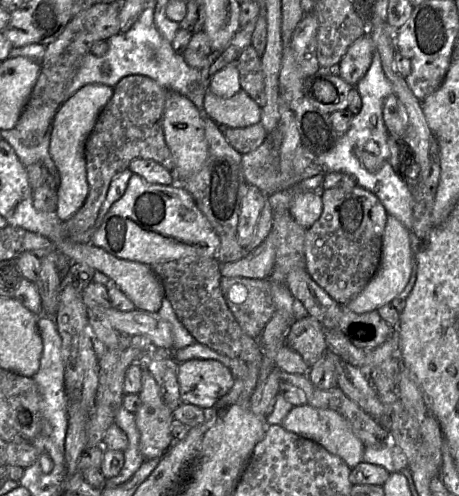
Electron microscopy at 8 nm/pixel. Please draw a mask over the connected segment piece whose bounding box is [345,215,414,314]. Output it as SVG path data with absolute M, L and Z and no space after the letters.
M387 215L378 270L365 288L354 299L345 304L347 308L361 314L376 311L378 308L391 303L407 285L413 268L413 259L410 231L397 218Z

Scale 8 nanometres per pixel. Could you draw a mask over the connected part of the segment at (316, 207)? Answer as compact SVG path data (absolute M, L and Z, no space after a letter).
M295 188L287 211L296 223L307 229L313 225L322 213L322 200L315 191L303 191Z

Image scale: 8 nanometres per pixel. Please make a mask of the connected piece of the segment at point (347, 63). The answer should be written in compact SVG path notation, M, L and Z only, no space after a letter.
M367 35L362 36L348 48L338 63L337 75L355 87L371 65L374 53L371 38Z

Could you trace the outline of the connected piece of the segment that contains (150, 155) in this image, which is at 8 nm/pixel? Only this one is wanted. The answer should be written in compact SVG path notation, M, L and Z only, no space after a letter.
M142 75L126 76L116 84L112 98L100 112L86 141L89 193L82 207L69 220L63 221L64 237L84 232L95 223L112 180L128 169L134 159L151 159L170 172L174 170L175 160L163 129L164 107L169 92L156 81Z

